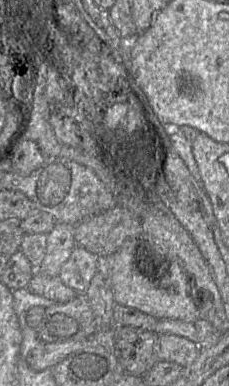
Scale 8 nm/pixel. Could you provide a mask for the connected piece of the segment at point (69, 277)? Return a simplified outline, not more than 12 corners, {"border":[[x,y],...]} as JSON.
{"border":[[76,245],[58,277],[84,293],[99,258]]}

